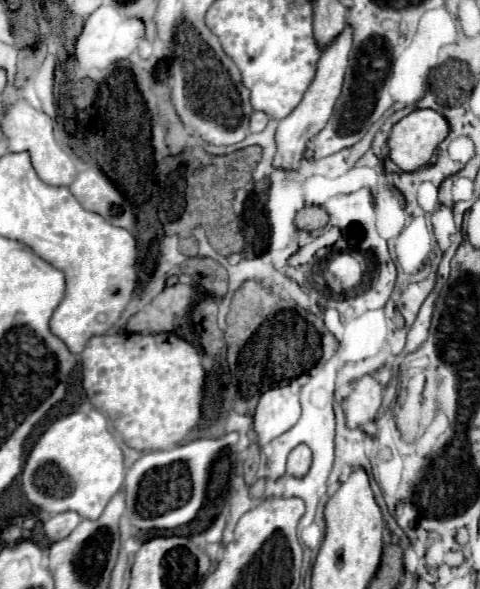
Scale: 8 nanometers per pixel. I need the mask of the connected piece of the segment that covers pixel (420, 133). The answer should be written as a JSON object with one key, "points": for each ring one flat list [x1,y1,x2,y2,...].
{"points":[[415,109,413,113,409,113,399,123,393,125,391,135,387,139,389,159,405,173,417,171,417,169,421,169,429,163,431,155,435,153,439,143,447,137,447,133,449,133,449,125,437,111,433,111,433,109]]}

